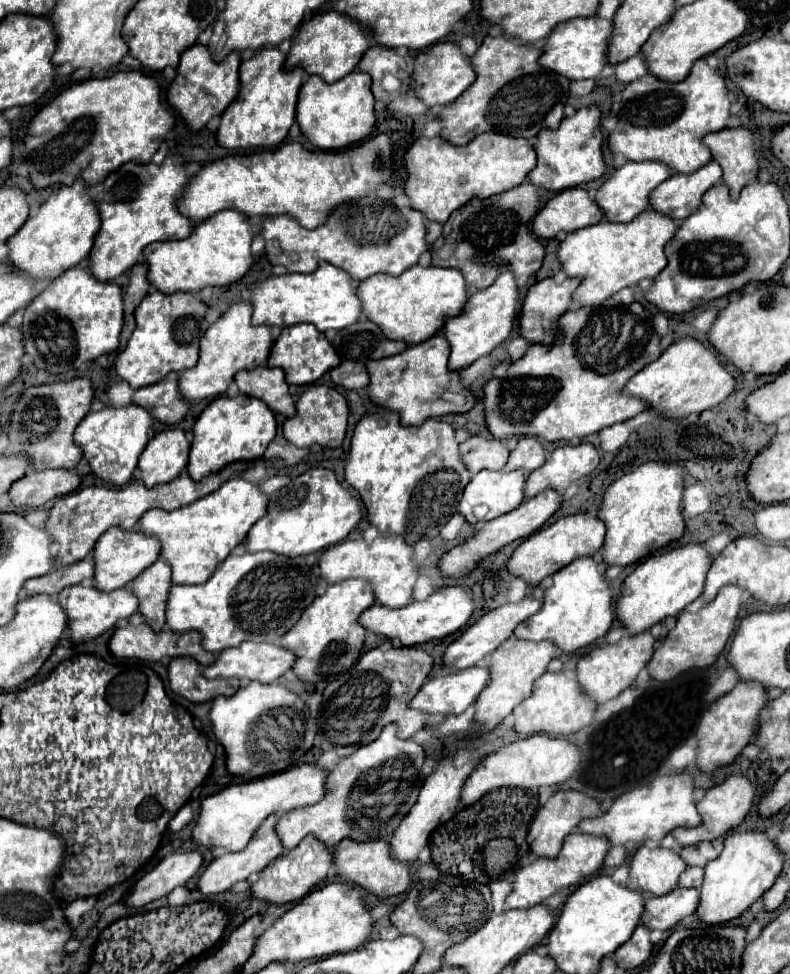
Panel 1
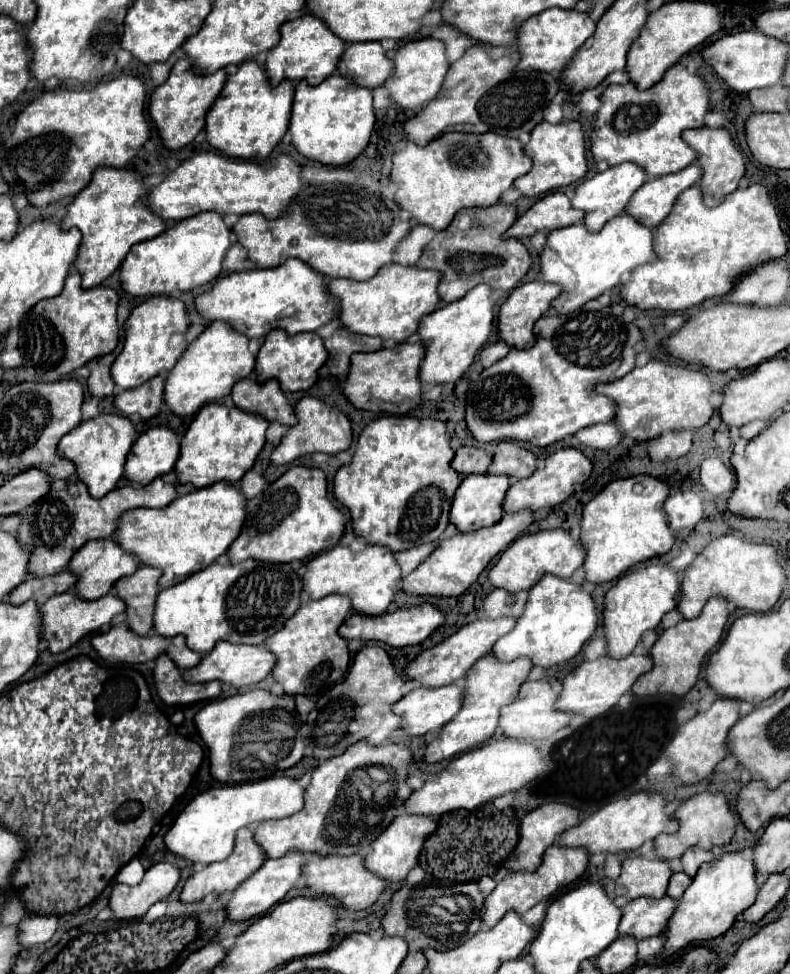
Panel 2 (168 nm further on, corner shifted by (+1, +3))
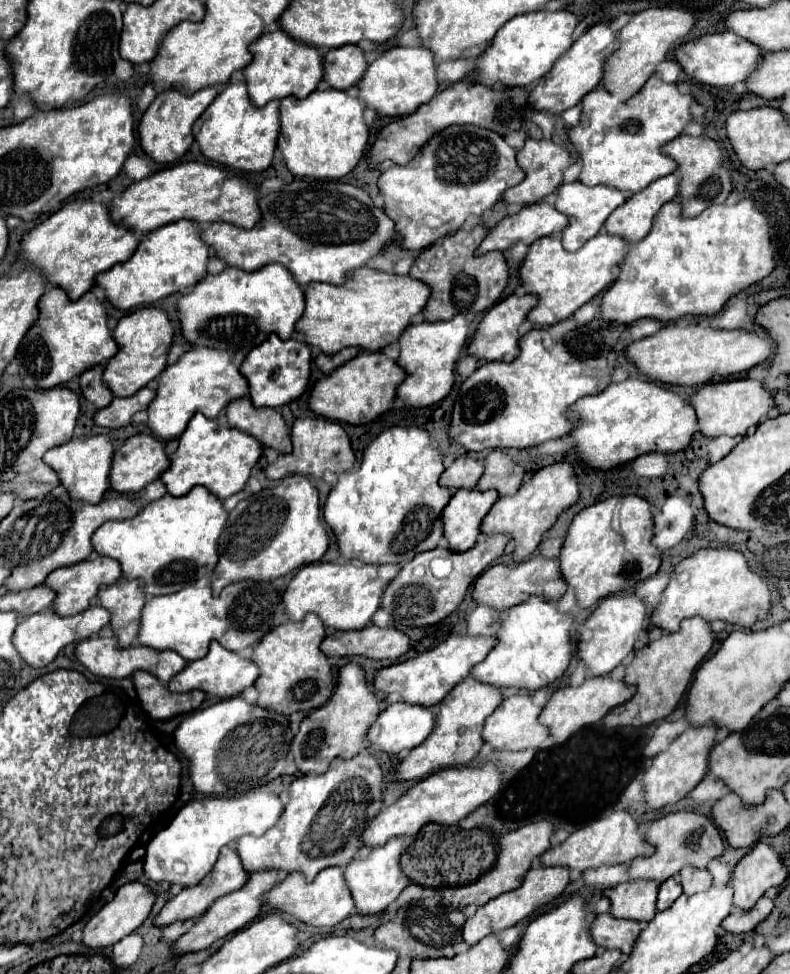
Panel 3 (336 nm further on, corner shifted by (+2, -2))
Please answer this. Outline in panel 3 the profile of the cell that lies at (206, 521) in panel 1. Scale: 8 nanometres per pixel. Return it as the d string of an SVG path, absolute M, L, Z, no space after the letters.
M205 486L193 488L189 494L175 498L171 494L165 494L159 500L149 502L135 518L123 520L123 522L107 522L93 534L93 552L105 554L107 558L113 558L121 564L123 576L127 580L141 580L143 592L147 598L161 596L161 594L173 594L179 592L185 584L193 584L199 580L199 570L205 566L207 570L213 570L219 554L217 554L217 540L221 536L221 530L225 528L227 512L215 496L207 492Z

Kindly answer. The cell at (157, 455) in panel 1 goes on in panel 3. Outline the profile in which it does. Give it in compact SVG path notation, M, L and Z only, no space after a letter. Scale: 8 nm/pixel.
M149 434L129 436L113 454L111 488L121 494L135 494L157 480L169 466L163 442Z

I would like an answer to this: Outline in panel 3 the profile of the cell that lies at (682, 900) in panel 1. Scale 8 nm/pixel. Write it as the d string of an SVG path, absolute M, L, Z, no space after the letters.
M597 914L589 924L589 934L597 946L605 950L621 950L629 956L641 928L643 926L633 920L619 920L611 914Z

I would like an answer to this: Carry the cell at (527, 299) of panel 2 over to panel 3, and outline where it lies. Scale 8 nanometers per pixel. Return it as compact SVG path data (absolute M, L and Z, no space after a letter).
M511 294L511 296L503 298L501 302L497 302L497 304L495 304L491 310L487 310L485 316L481 318L481 322L479 322L479 326L477 326L471 342L469 342L469 346L467 346L467 354L469 354L469 356L475 356L475 358L479 358L479 360L485 360L485 362L495 362L495 360L511 362L511 360L515 360L517 354L519 354L517 342L519 342L519 338L521 338L521 336L519 336L519 324L527 318L529 310L537 304L537 300L539 300L539 298L533 296L533 294L525 294L525 296L515 296L515 294Z

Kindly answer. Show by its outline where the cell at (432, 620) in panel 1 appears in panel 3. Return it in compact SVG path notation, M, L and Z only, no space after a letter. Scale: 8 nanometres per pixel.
M367 626L351 632L329 632L321 642L325 656L365 656L377 660L395 660L409 650L409 638L395 628Z

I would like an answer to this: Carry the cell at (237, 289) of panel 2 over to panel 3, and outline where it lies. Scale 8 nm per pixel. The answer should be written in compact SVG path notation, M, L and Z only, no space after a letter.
M267 264L255 272L227 266L219 274L207 274L177 302L183 338L191 346L221 348L227 352L249 352L265 342L269 334L277 334L281 340L291 338L303 310L303 290L281 264Z

